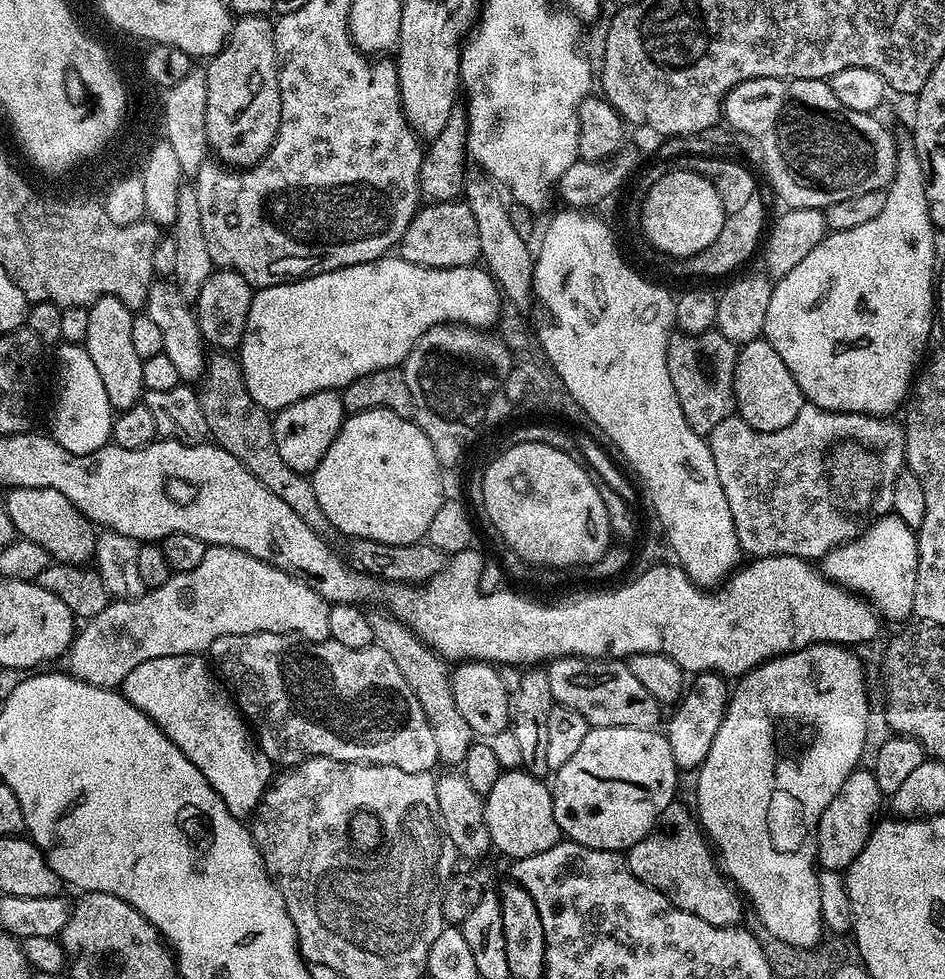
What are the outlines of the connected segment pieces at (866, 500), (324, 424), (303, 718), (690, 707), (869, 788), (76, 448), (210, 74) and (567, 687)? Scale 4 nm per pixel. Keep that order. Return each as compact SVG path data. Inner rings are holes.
M805 402L798 410L798 418L782 430L759 432L736 414L718 422L706 439L710 454L714 454L718 482L722 482L726 502L730 502L741 549L752 558L823 558L831 548L860 535L866 524L864 515L871 508L873 517L889 515L894 502L894 482L906 468L904 430L894 421L861 412L827 412Z
M329 390L315 392L290 406L275 413L272 429L274 442L278 446L278 454L282 454L282 462L290 466L290 470L310 474L322 462L326 450L330 450L330 442L340 433L344 424L346 413L340 392Z
M290 632L234 634L218 638L212 643L210 660L219 679L230 689L235 707L239 708L246 717L261 750L267 754L273 765L295 766L309 756L325 756L331 760L355 760L362 764L385 764L407 772L432 772L437 767L440 755L438 754L438 745L434 742L432 724L426 722L426 714L422 714L422 706L418 706L418 698L414 698L414 690L410 690L410 686L406 686L406 678L402 678L402 674L398 674L398 666L394 666L390 654L386 654L386 650L379 648L375 642L362 650L350 650L350 646L342 646L342 642L334 642L330 638L327 640L305 640L303 636L297 636Z
M702 672L696 680L687 685L686 691L678 703L671 709L672 717L668 720L666 735L670 742L670 755L674 758L677 769L699 769L706 762L706 754L710 754L710 746L714 746L714 734L718 734L718 726L728 709L730 684L716 672Z
M870 770L854 771L846 778L846 782L842 782L842 790L834 794L834 802L826 806L816 827L816 858L821 869L844 872L852 865L854 858L858 858L877 823L876 811L880 808L880 800L882 793Z
M61 343L60 351L60 397L56 400L56 413L52 416L50 435L70 454L85 456L94 450L103 448L112 438L114 409L110 398L106 398L106 386L98 375L98 366L94 366L83 344Z
M265 15L239 17L222 51L211 57L204 68L209 149L221 163L238 170L252 167L269 152L281 124L276 31L273 21L268 19Z
M563 656L547 665L550 694L555 703L578 710L588 725L594 728L650 728L655 729L660 720L662 706L642 687L642 682L630 674L627 663L620 658L593 660L590 656Z

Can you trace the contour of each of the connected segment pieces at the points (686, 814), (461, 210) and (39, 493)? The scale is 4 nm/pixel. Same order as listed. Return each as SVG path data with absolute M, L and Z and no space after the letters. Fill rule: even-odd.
M674 802L668 807L666 813L668 832L653 831L646 838L642 838L633 848L627 849L628 869L632 871L634 878L646 882L646 886L661 892L675 908L680 908L683 912L689 912L698 918L702 918L702 922L710 922L719 928L731 928L739 925L741 923L741 897L737 895L733 885L726 879L725 873L722 871L721 865L718 863L693 809L689 805L688 809L686 805L680 803Z
M460 198L454 200L437 200L425 203L417 208L406 234L398 245L399 259L414 262L427 268L466 268L480 260L480 243L478 242L478 222L474 222L474 210Z
M14 488L7 495L10 522L14 522L17 533L25 540L38 542L53 561L87 565L95 557L97 529L72 505L66 494L49 488Z

